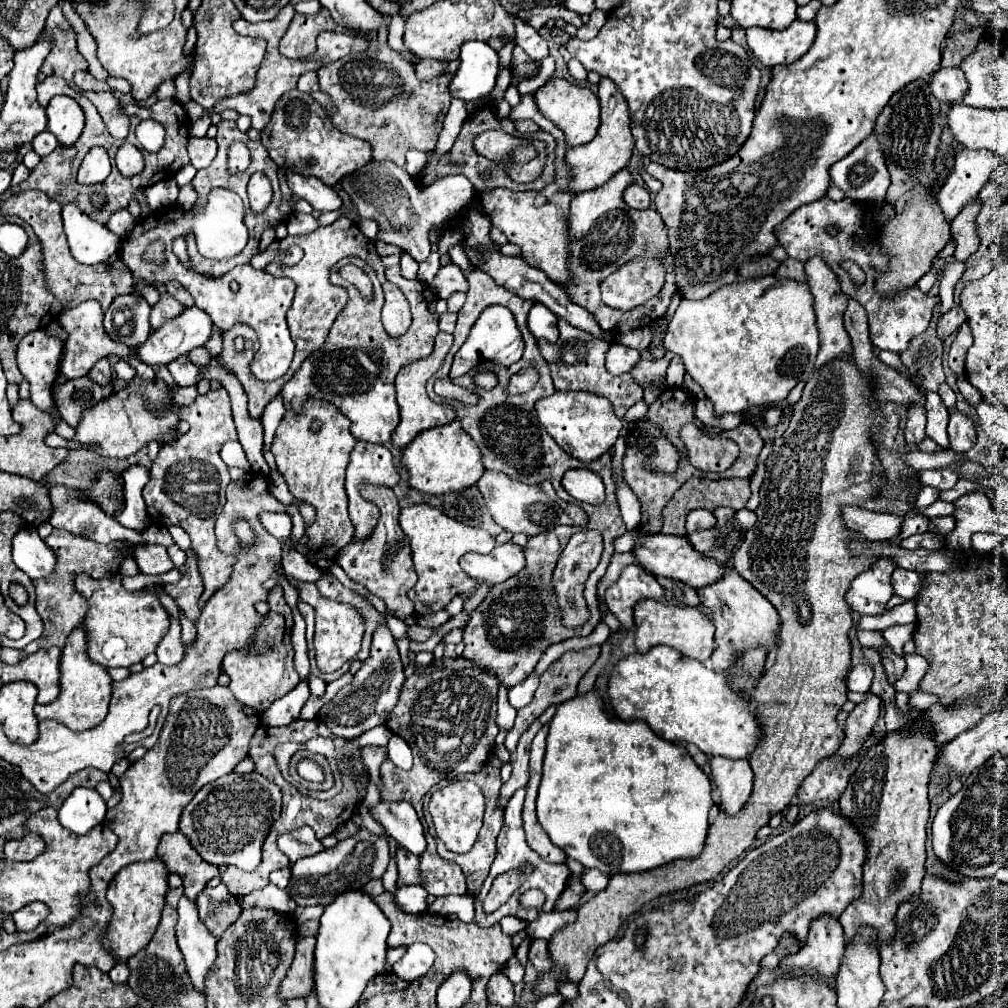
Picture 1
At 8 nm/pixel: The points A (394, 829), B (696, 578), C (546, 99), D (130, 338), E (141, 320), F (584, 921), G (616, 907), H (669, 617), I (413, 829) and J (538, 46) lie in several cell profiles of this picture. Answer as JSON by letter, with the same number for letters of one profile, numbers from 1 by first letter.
{"A":1,"B":2,"C":3,"D":4,"E":4,"F":5,"G":5,"H":6,"I":1,"J":7}

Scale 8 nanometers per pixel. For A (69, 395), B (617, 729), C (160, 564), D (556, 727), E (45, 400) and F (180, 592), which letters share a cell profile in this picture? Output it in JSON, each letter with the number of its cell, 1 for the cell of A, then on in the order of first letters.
{"A":1,"B":2,"C":3,"D":2,"E":4,"F":5}

